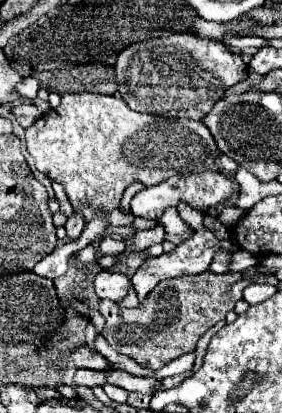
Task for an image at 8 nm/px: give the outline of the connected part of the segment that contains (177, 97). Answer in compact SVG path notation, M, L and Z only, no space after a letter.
M171 33L125 47L117 55L115 77L117 91L131 109L159 117L189 117L201 121L229 87L247 79L247 65L241 55L229 51L219 41L201 39L191 33Z

